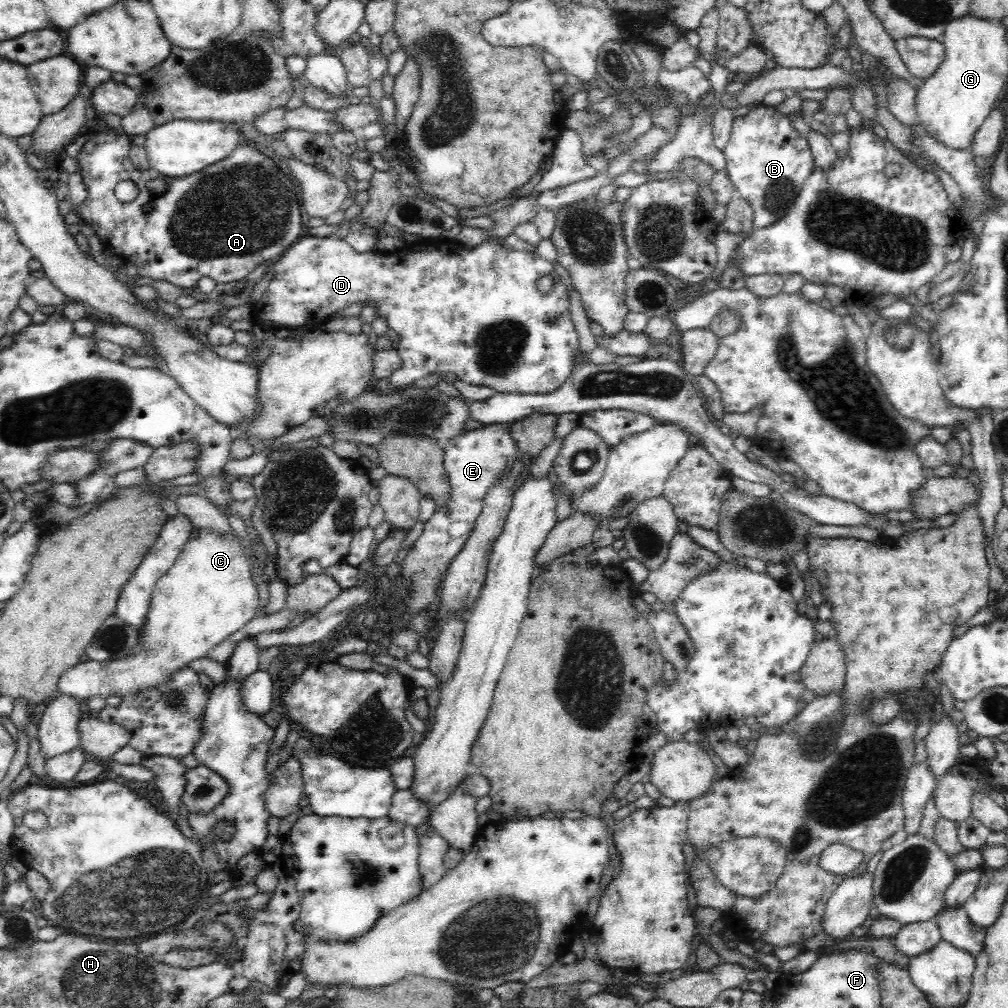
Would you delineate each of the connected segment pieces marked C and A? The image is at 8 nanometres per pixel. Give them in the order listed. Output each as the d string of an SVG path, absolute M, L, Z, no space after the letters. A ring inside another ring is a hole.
M195 529L184 544L174 566L160 578L154 587L149 603L146 622L140 630L139 640L132 646L132 652L126 657L104 662L86 661L74 666L62 675L58 682L58 692L68 693L81 702L89 697L126 698L140 692L158 688L180 670L190 667L195 660L208 657L210 650L224 642L258 615L259 597L250 580L249 566L235 533L214 534L211 530Z
M91 131L88 134L77 156L80 176L88 189L88 196L77 208L83 222L92 228L104 248L118 258L133 262L139 276L170 282L178 288L196 286L204 276L209 276L217 284L246 279L260 264L274 262L306 234L307 227L303 224L301 201L296 195L295 185L277 166L273 154L264 149L252 143L241 143L227 158L203 171L186 177L168 177L152 168L146 171L134 169L129 160L131 145L132 138L120 131ZM123 180L132 181L140 191L131 202L121 203L114 196L114 188ZM152 180L164 181L166 190L153 194L148 187ZM146 202L155 204L152 214L142 213L142 205Z

